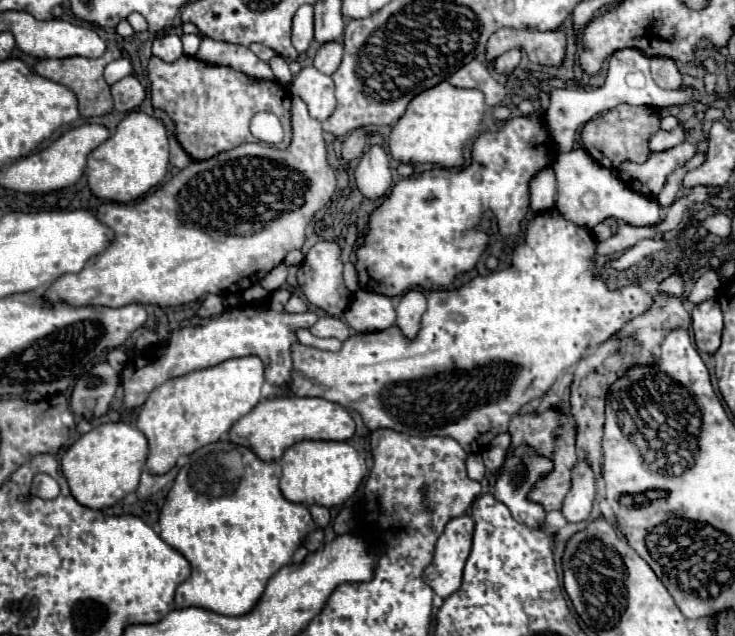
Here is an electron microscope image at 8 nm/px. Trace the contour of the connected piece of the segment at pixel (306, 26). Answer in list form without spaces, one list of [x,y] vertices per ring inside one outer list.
[[[301,5],[293,17],[293,47],[305,53],[313,41],[313,5]]]

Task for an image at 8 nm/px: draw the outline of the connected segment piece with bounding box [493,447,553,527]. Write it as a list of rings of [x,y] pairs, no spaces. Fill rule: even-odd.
[[[519,447],[519,449],[515,449],[513,457],[509,457],[509,459],[503,461],[503,471],[501,471],[499,481],[495,483],[493,495],[495,495],[495,499],[499,499],[501,503],[505,503],[505,505],[509,507],[511,515],[513,515],[519,523],[525,523],[525,525],[529,525],[529,527],[543,527],[543,523],[545,523],[545,511],[543,511],[541,505],[527,501],[527,493],[529,493],[529,489],[533,487],[533,483],[535,483],[541,475],[549,473],[551,469],[553,469],[553,463],[551,463],[549,459],[535,455],[535,451],[533,451],[531,447]]]

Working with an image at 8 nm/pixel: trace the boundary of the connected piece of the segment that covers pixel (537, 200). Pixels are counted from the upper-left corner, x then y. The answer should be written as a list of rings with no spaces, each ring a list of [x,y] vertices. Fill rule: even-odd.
[[[551,167],[537,173],[531,181],[531,209],[535,213],[549,211],[555,203],[555,173]]]

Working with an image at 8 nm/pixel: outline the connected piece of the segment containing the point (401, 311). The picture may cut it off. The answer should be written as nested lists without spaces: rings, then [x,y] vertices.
[[[409,291],[401,297],[397,307],[397,327],[407,339],[415,339],[421,329],[421,317],[425,313],[425,295],[421,291]]]

